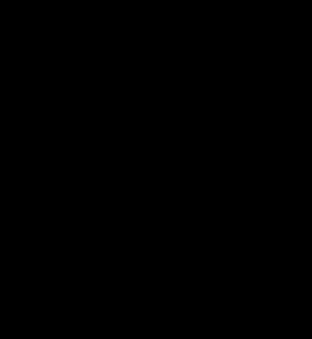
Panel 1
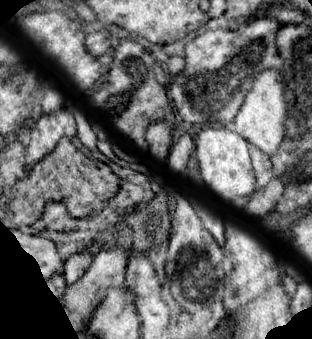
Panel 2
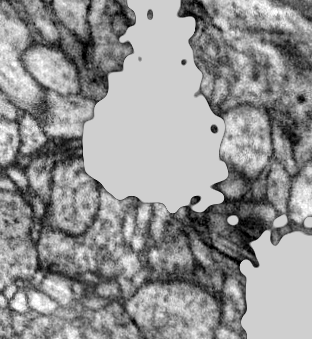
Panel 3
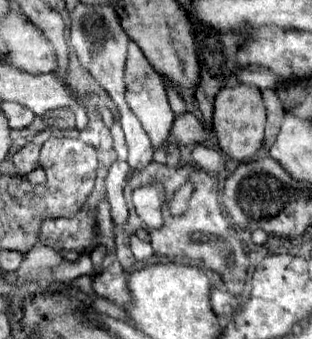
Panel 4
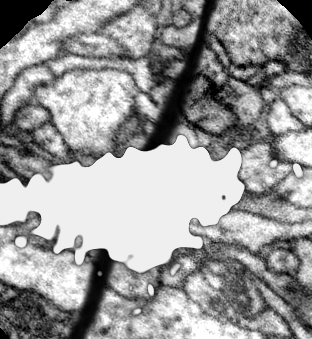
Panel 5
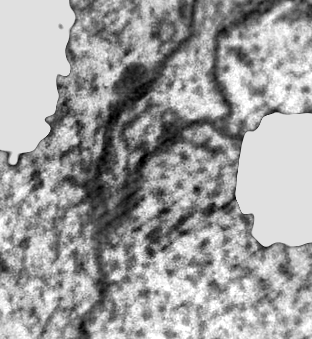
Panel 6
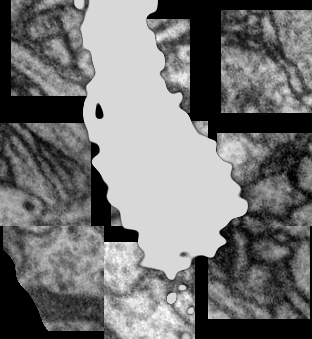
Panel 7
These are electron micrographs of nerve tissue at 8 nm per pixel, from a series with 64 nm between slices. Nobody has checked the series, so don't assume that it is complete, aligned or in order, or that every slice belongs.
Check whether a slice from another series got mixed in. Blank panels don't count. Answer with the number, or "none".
6

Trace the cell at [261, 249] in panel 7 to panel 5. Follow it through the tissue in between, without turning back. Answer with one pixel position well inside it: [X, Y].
[279, 261]

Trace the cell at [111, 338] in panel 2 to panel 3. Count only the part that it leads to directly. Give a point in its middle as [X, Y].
[49, 65]

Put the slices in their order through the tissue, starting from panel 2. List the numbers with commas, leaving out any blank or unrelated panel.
2, 4, 3, 5, 7

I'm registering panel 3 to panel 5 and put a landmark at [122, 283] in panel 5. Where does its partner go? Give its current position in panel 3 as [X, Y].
[260, 120]

